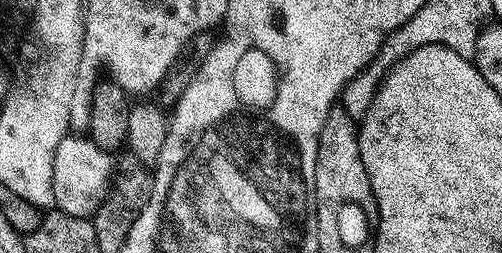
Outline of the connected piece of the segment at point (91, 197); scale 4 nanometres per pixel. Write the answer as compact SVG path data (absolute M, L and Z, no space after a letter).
M68 133L57 145L53 157L53 197L55 207L73 217L94 216L113 179L112 156L83 133Z

